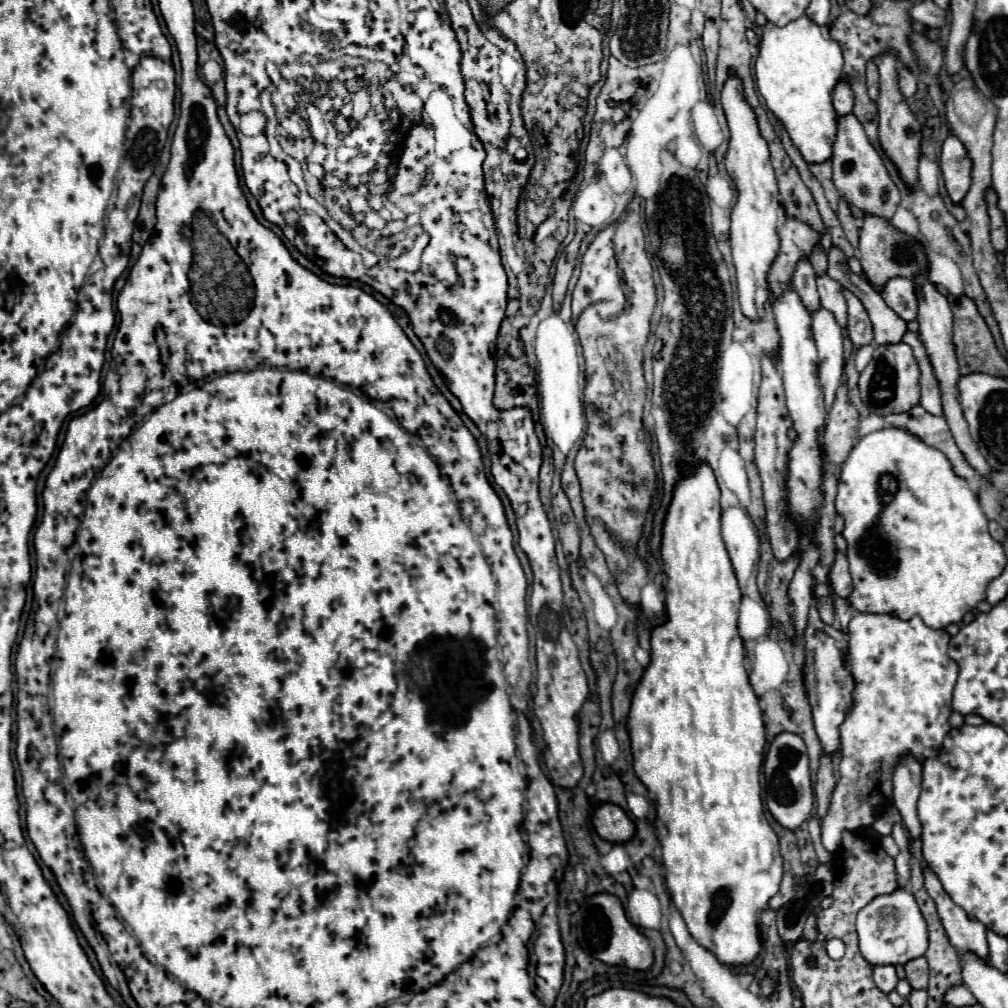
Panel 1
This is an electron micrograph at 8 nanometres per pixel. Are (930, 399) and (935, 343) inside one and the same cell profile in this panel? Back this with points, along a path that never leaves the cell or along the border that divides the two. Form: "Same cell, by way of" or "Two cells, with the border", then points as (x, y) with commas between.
Two cells, with the border (918, 333), (919, 339), (927, 350), (935, 376), (939, 381), (943, 415)

